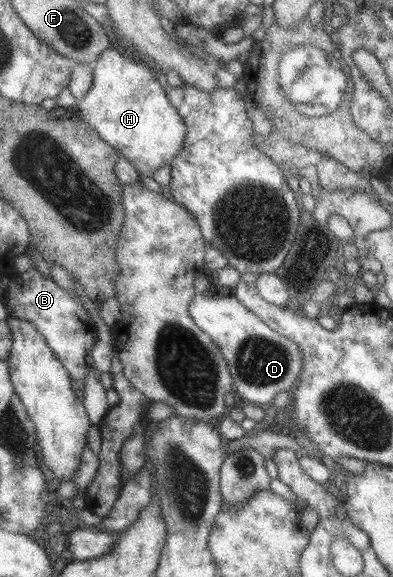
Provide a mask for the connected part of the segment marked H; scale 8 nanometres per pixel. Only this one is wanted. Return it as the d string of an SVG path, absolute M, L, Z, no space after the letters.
M118 46L103 52L94 64L94 82L87 96L78 100L77 107L86 122L100 133L105 141L116 147L122 157L127 158L145 176L154 177L165 165L171 165L173 159L185 148L188 126L179 110L172 104L166 89L157 80L156 70L149 69L144 60L129 56Z

